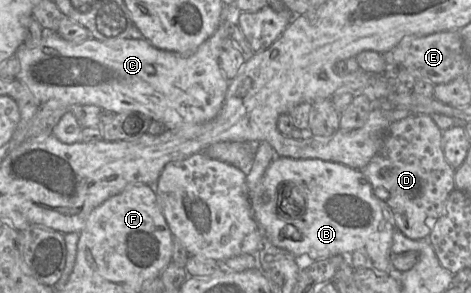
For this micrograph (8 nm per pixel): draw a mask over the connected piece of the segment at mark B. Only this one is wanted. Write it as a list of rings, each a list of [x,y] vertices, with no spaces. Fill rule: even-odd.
[[[276,157],[250,194],[250,202],[264,236],[296,258],[316,261],[361,251],[366,253],[375,269],[388,273],[395,270],[391,264],[396,229],[393,215],[387,204],[377,198],[371,183],[360,170],[321,159]],[[285,182],[298,186],[305,199],[305,212],[300,217],[289,217],[277,204],[279,189]]]

